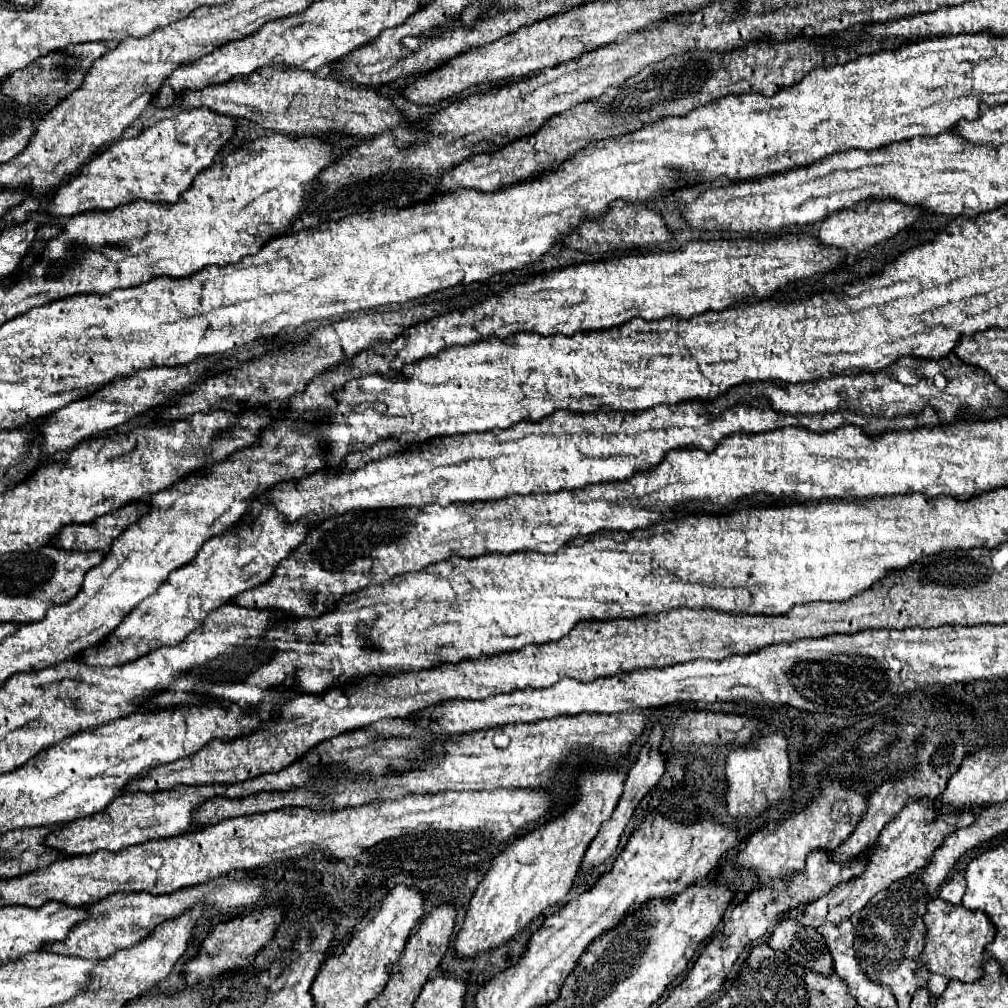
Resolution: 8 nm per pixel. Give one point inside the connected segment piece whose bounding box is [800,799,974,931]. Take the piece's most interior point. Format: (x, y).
(906, 844)

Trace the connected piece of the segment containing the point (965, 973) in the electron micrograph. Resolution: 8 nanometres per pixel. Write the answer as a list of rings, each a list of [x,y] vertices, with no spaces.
[[[932,899],[924,913],[924,925],[926,925],[924,933],[926,945],[920,959],[930,973],[938,973],[962,983],[974,983],[982,977],[984,947],[996,935],[996,929],[984,911],[970,911],[962,905],[952,905],[942,899]]]

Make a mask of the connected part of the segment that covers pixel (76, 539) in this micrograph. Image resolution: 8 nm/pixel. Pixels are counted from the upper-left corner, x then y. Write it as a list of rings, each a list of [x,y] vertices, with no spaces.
[[[124,511],[108,513],[106,517],[94,519],[94,525],[66,525],[52,541],[52,545],[72,551],[104,551],[108,553],[110,543],[134,521]]]

